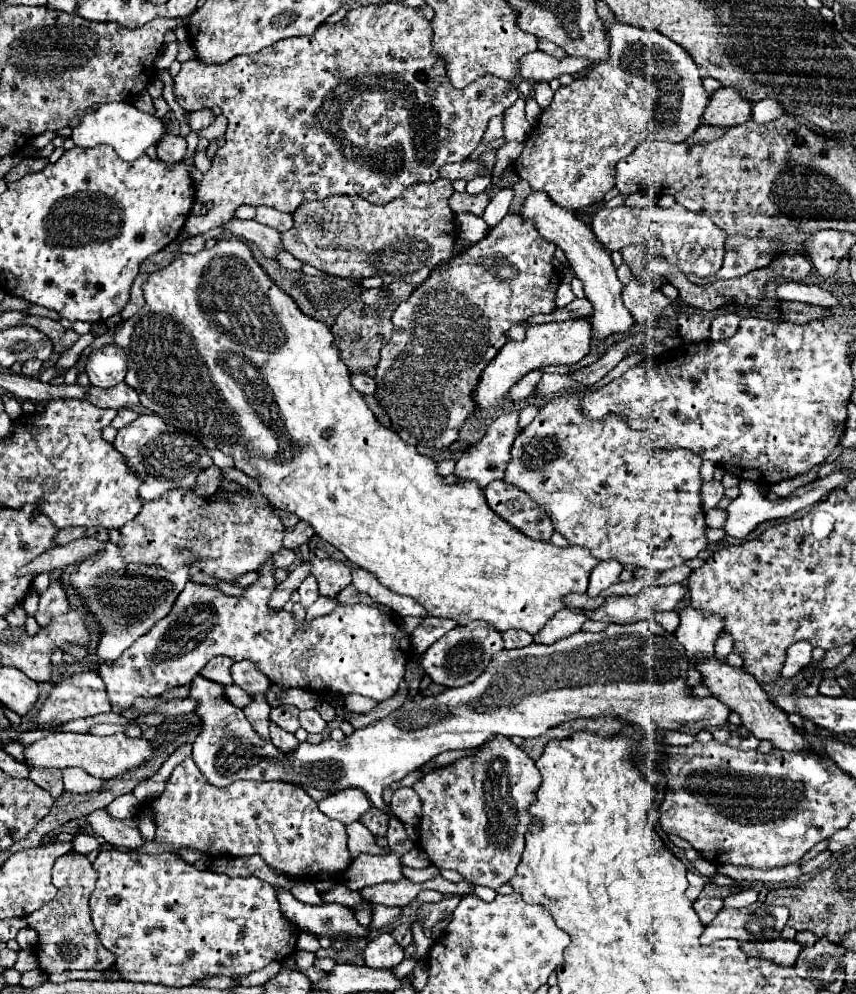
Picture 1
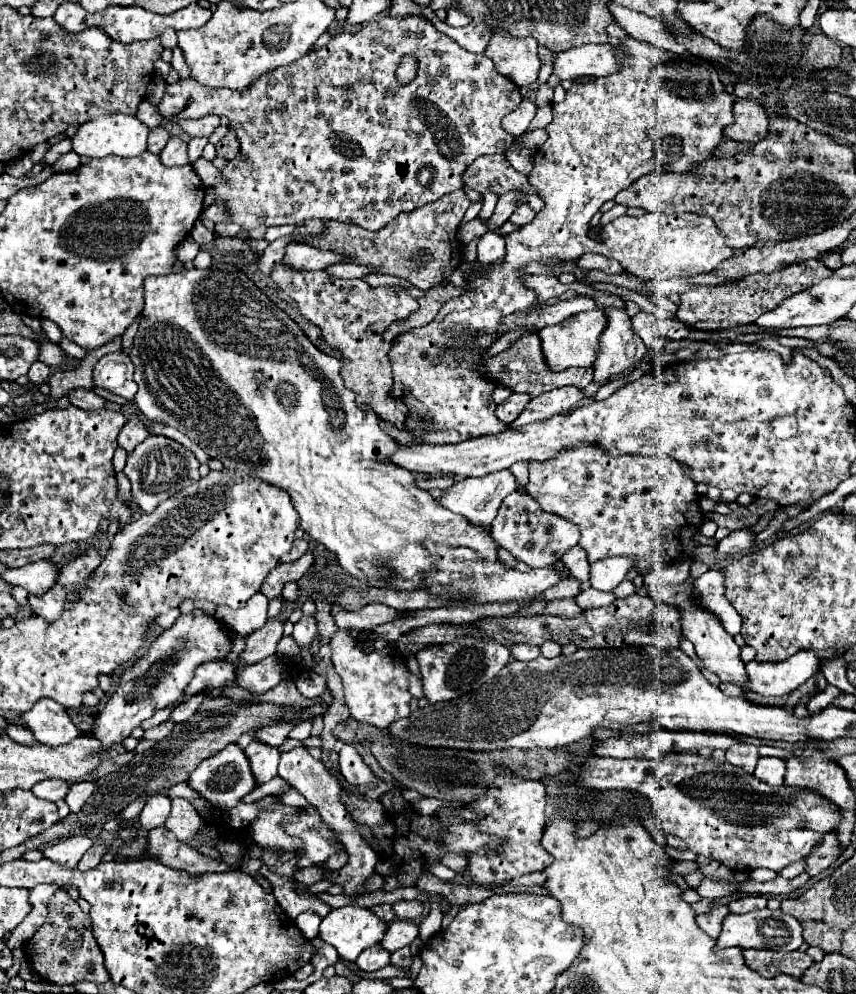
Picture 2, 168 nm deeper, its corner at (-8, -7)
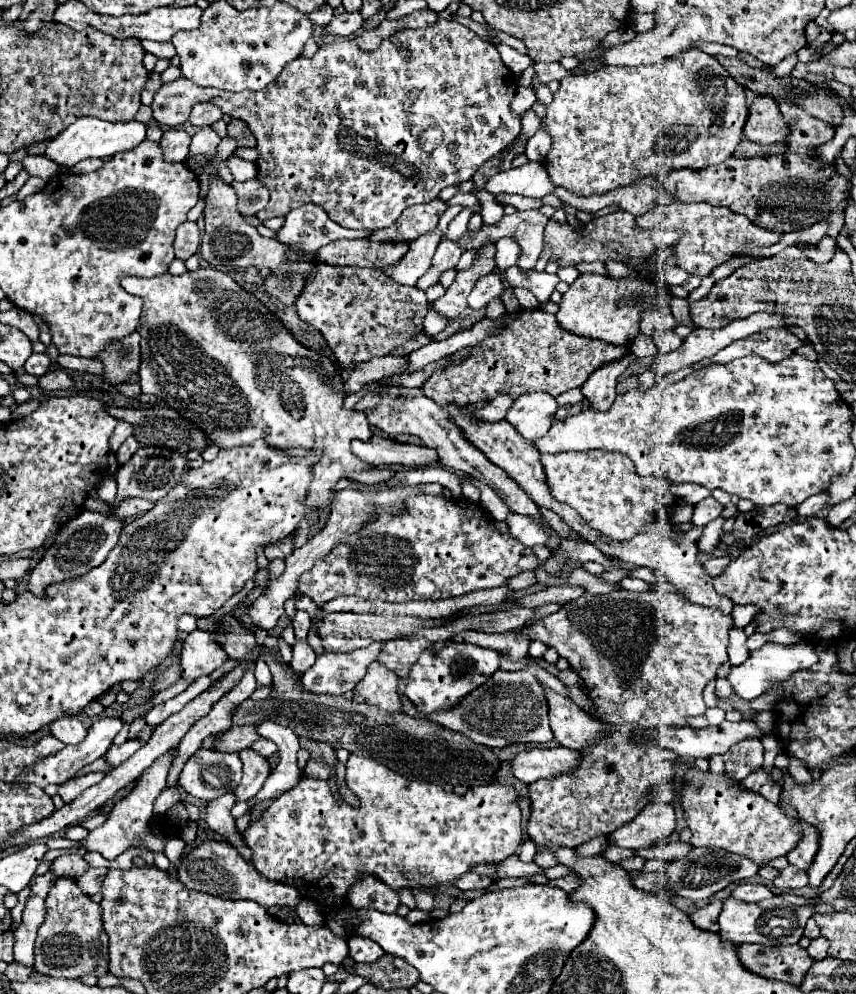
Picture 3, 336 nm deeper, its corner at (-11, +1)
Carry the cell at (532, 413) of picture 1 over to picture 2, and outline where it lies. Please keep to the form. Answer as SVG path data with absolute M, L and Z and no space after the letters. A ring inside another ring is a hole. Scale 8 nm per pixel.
M519 461L514 463L510 468L517 480L519 490L525 490L525 484L528 482L528 463Z

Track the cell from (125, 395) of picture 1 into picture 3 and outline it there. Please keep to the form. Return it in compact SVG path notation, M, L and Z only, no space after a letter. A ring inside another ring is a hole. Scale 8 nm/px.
M50 370L38 378L38 386L42 390L68 390L72 384L74 380L64 370Z

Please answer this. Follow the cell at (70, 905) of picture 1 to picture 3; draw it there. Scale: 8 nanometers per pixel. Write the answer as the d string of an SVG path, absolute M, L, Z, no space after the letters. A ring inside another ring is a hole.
M58 878L50 888L46 898L46 922L40 926L34 944L34 970L54 978L80 978L84 974L104 976L108 972L108 934L102 926L102 908L84 894L72 878Z

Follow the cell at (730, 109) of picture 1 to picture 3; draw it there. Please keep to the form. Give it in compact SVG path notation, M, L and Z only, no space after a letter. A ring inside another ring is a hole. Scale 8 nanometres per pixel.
M758 96L750 106L750 116L744 126L744 138L760 144L784 142L790 128L770 96Z

